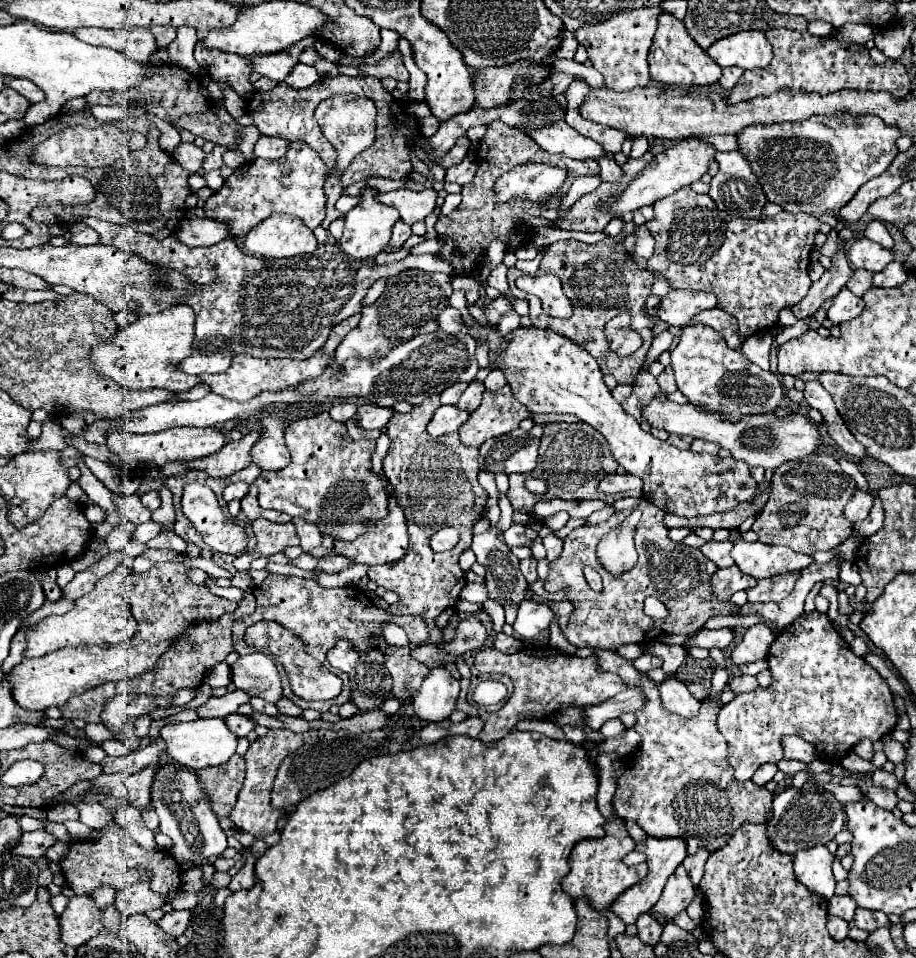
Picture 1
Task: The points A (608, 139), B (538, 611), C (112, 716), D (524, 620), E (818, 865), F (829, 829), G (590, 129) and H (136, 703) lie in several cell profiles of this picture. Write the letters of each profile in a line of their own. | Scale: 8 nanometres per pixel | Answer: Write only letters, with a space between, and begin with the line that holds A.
A G
B D
C H
E
F

